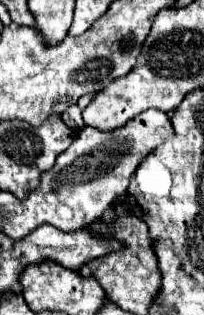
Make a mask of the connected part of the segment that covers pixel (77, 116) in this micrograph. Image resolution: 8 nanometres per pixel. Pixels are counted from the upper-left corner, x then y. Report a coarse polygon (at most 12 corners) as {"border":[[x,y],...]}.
{"border":[[78,105],[64,111],[62,119],[68,127],[84,127],[82,111]]}

